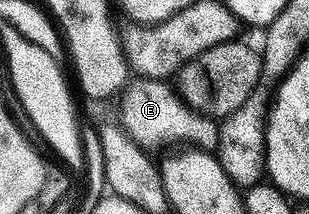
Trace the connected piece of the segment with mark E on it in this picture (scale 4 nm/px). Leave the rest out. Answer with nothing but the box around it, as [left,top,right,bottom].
[121,78,218,150]

